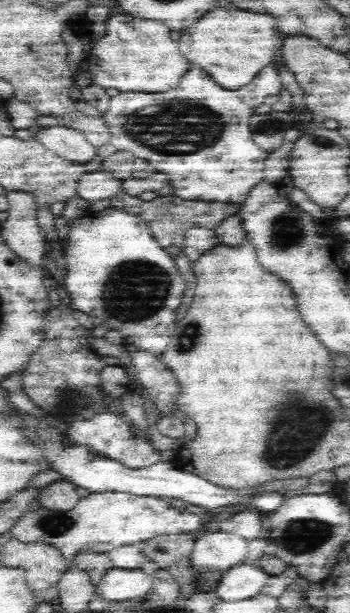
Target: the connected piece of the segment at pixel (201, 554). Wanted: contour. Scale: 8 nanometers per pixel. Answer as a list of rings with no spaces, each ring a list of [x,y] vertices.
[[[199,532],[190,565],[196,570],[230,570],[242,564],[248,541],[234,532]]]

